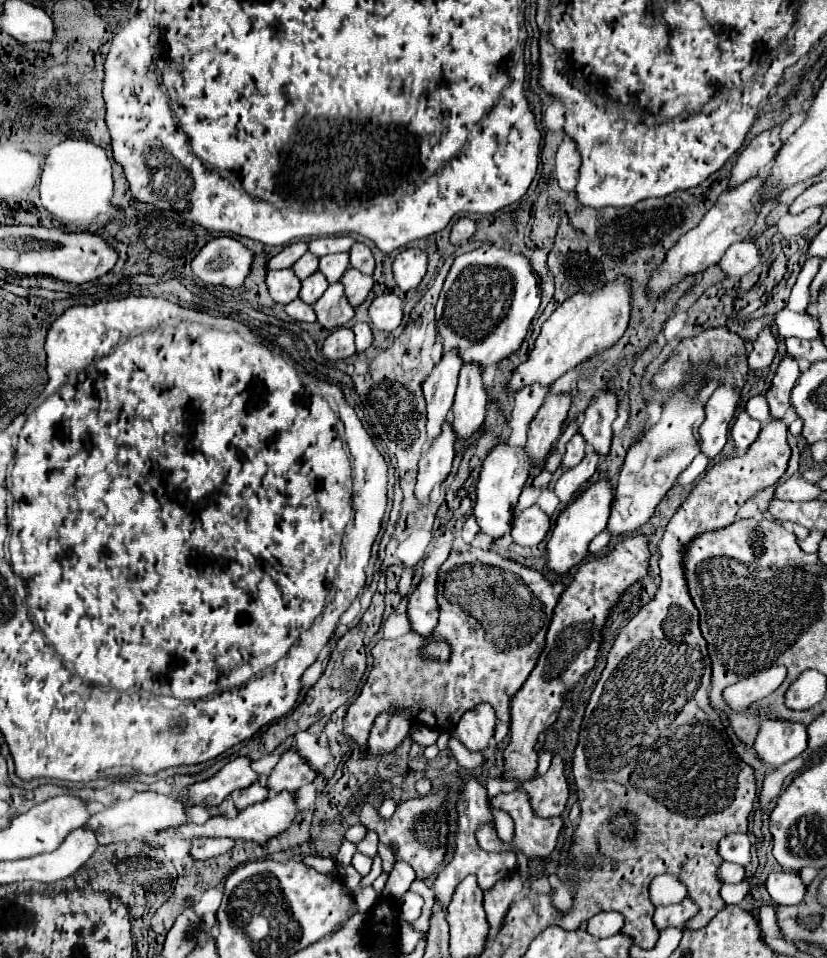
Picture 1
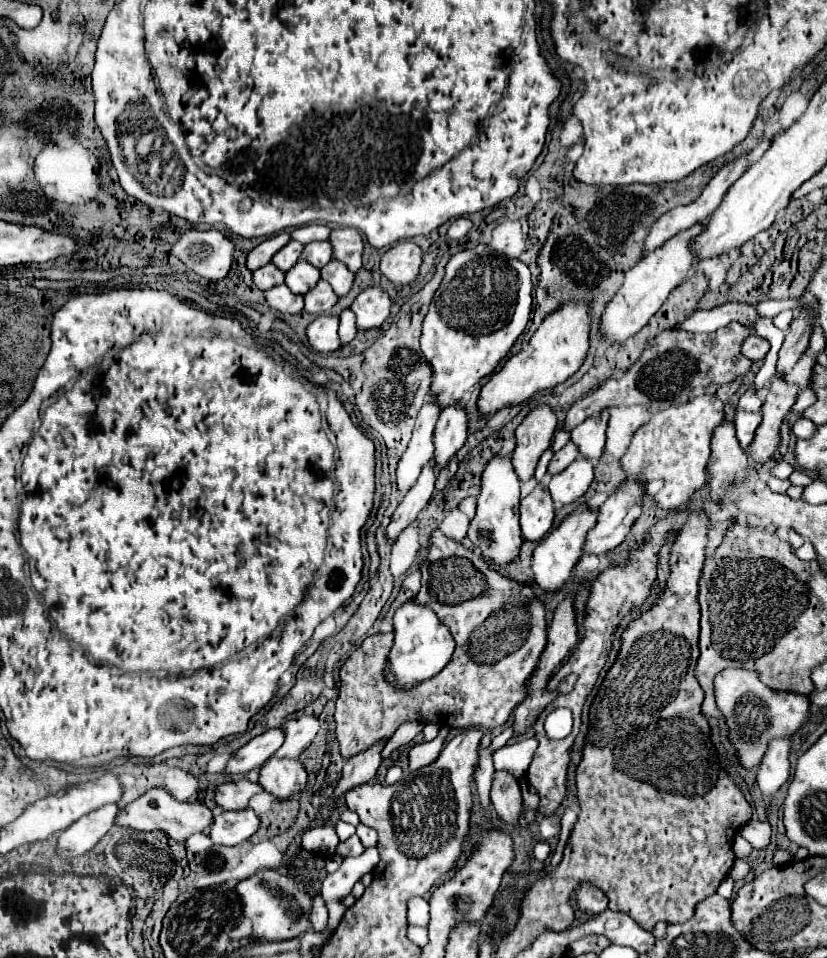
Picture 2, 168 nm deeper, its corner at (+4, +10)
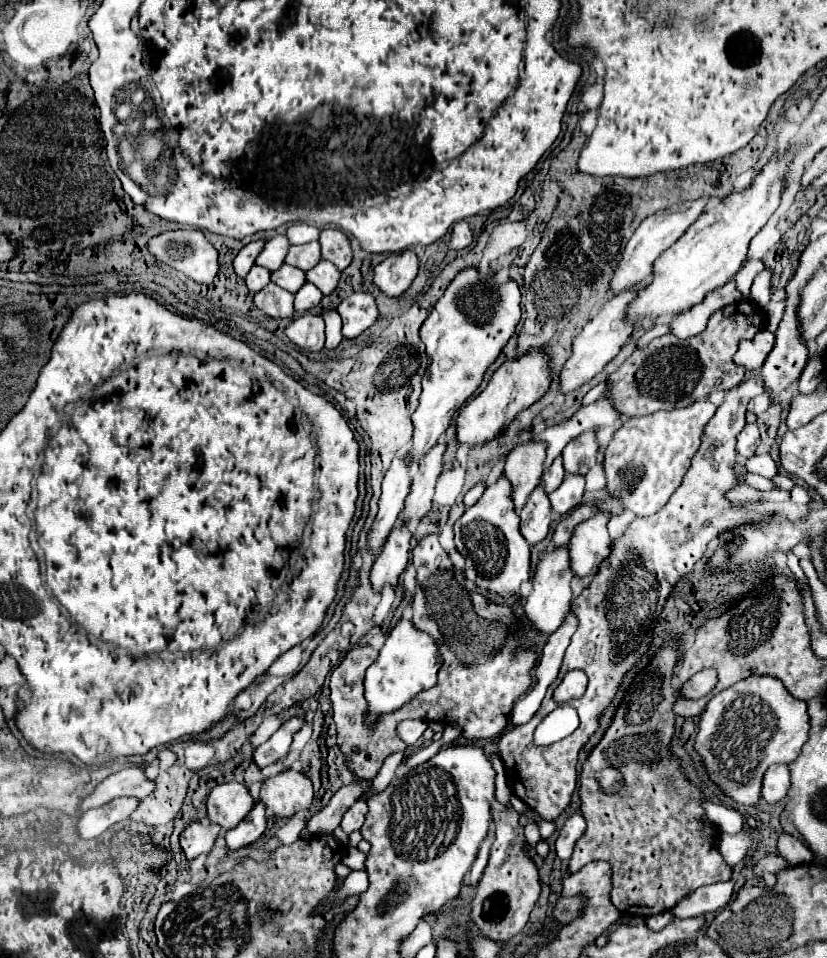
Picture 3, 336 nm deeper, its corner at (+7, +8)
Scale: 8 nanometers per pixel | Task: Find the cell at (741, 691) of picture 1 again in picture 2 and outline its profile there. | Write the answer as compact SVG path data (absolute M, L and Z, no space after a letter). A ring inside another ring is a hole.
M723 670L717 678L715 678L715 702L717 702L717 708L721 710L723 718L725 718L725 724L727 724L727 730L729 730L729 742L735 746L735 754L737 754L737 760L743 768L747 770L757 770L765 752L767 752L767 746L771 740L775 738L793 738L801 728L803 724L809 720L809 698L807 696L801 696L794 692L779 692L779 690L771 690L769 686L765 686L757 674L749 672L749 670Z

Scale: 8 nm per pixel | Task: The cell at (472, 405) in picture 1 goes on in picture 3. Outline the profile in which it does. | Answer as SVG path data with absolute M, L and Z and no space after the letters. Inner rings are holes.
M438 442L430 454L420 458L416 476L412 478L410 494L406 498L406 506L404 506L404 514L402 514L404 520L418 522L430 510L434 486L436 486L438 476L442 474L442 466L444 466L444 452L446 452L446 442Z

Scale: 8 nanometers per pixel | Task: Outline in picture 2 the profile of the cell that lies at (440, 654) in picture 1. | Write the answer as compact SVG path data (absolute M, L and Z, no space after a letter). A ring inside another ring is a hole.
M407 602L395 612L395 638L393 648L389 652L389 660L383 670L383 678L397 690L413 688L437 676L451 660L453 650L455 642L451 638L451 632L441 624L441 620L433 616L429 608L417 606L415 602Z

